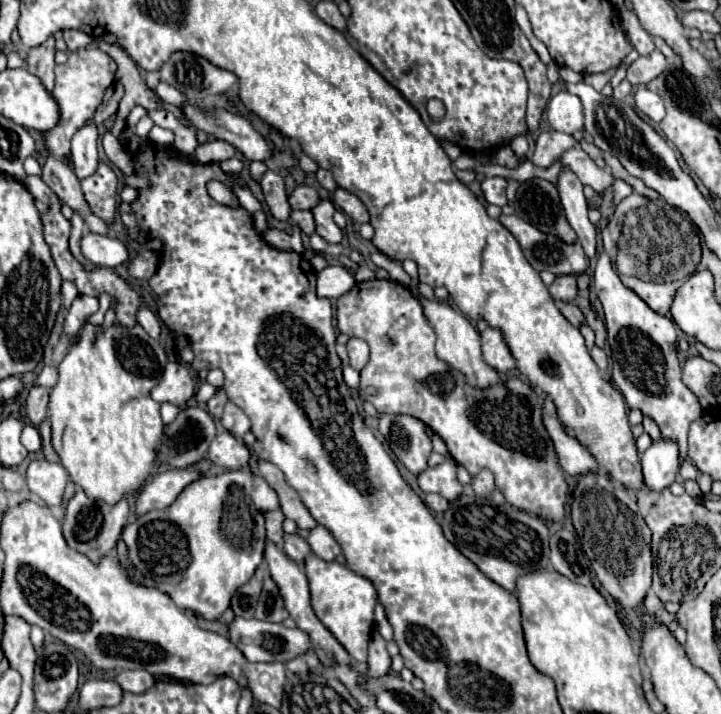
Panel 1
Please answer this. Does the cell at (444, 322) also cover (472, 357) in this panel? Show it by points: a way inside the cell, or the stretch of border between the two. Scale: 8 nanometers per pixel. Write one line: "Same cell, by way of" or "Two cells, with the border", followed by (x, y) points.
Same cell, by way of (454, 343), (471, 346)

